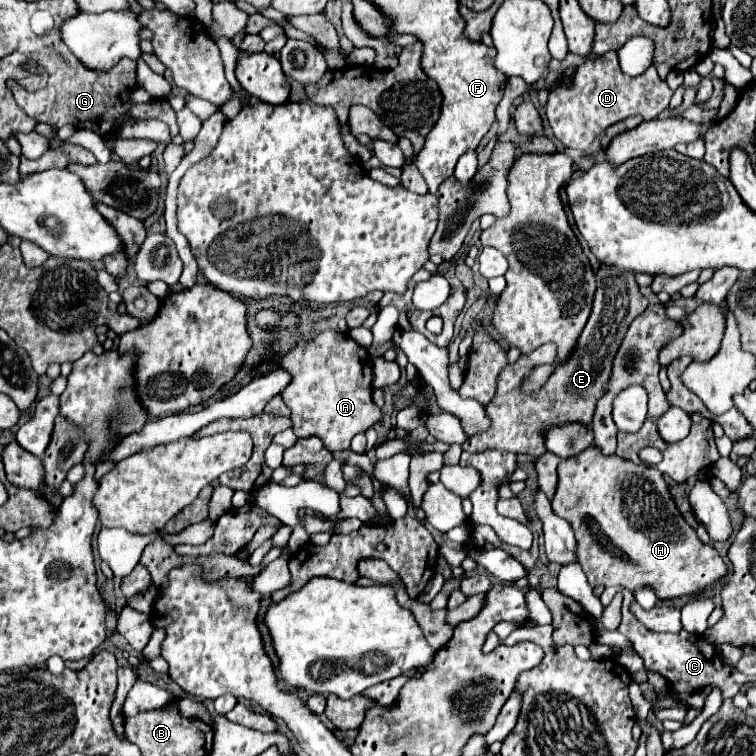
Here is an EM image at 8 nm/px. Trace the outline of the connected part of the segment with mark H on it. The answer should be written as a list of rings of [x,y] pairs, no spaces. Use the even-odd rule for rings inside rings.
[[[592,446],[574,458],[562,460],[558,472],[560,482],[552,498],[552,510],[572,526],[578,542],[578,562],[592,586],[624,586],[632,592],[650,586],[656,596],[664,600],[694,594],[726,574],[726,564],[718,552],[710,544],[700,542],[696,532],[684,522],[670,498],[662,474],[654,466],[634,464],[618,456],[604,456]]]

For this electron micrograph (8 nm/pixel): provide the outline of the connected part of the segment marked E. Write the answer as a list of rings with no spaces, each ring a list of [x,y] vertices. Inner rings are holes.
[[[602,266],[598,272],[596,272],[596,294],[594,294],[594,304],[592,304],[592,312],[590,312],[590,316],[588,316],[588,324],[584,326],[584,330],[582,330],[582,334],[580,334],[580,338],[578,338],[578,344],[574,346],[574,350],[572,350],[572,354],[566,358],[566,360],[562,360],[560,364],[556,364],[558,362],[558,352],[556,352],[556,344],[544,344],[544,346],[540,346],[540,348],[536,348],[534,352],[530,352],[530,354],[522,354],[516,362],[512,362],[512,364],[508,364],[502,372],[500,372],[500,376],[498,376],[498,392],[496,392],[496,396],[494,396],[494,400],[486,406],[486,412],[488,412],[488,416],[492,418],[492,428],[490,430],[486,430],[486,432],[482,432],[482,434],[476,434],[476,436],[472,436],[468,442],[464,442],[462,444],[462,448],[464,450],[468,450],[468,452],[480,452],[480,450],[488,450],[488,448],[494,448],[494,450],[510,450],[510,452],[518,452],[518,454],[532,454],[532,456],[542,456],[544,452],[546,452],[546,446],[544,446],[544,432],[546,432],[546,428],[550,428],[550,426],[554,426],[554,424],[560,424],[560,422],[584,422],[584,424],[588,424],[588,422],[592,422],[592,412],[596,410],[596,400],[600,398],[600,396],[604,396],[604,390],[608,388],[608,380],[610,380],[610,376],[612,376],[612,356],[616,356],[616,352],[618,352],[618,348],[620,348],[620,344],[622,344],[622,340],[624,340],[624,336],[626,336],[626,330],[628,330],[628,326],[630,326],[630,322],[636,318],[636,316],[640,316],[644,310],[646,310],[646,306],[648,306],[648,300],[640,294],[640,290],[638,290],[638,282],[636,282],[636,278],[634,278],[634,272],[632,270],[626,270],[626,268],[612,268],[612,266]],[[542,364],[556,364],[556,368],[554,368],[554,372],[552,372],[552,376],[548,378],[548,382],[540,388],[540,390],[536,390],[536,394],[524,394],[522,392],[522,382],[524,382],[524,376],[532,370],[532,368],[536,368],[536,366],[542,366]]]

